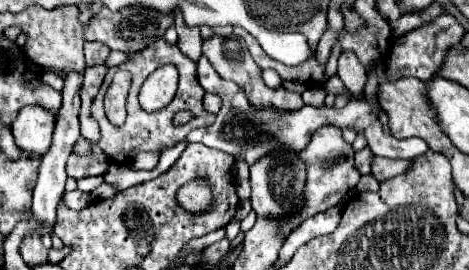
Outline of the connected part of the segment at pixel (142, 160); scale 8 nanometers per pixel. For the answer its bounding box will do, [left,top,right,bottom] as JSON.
[131,152,161,170]

